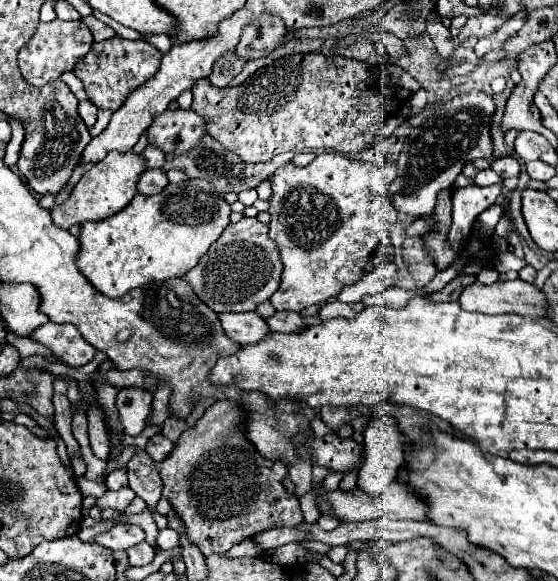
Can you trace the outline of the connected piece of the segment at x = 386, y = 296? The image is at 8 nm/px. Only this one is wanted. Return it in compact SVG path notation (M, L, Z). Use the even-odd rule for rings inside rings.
M389 287L379 295L365 295L363 305L389 305L389 307L403 307L413 297L413 291L405 291L399 287Z

